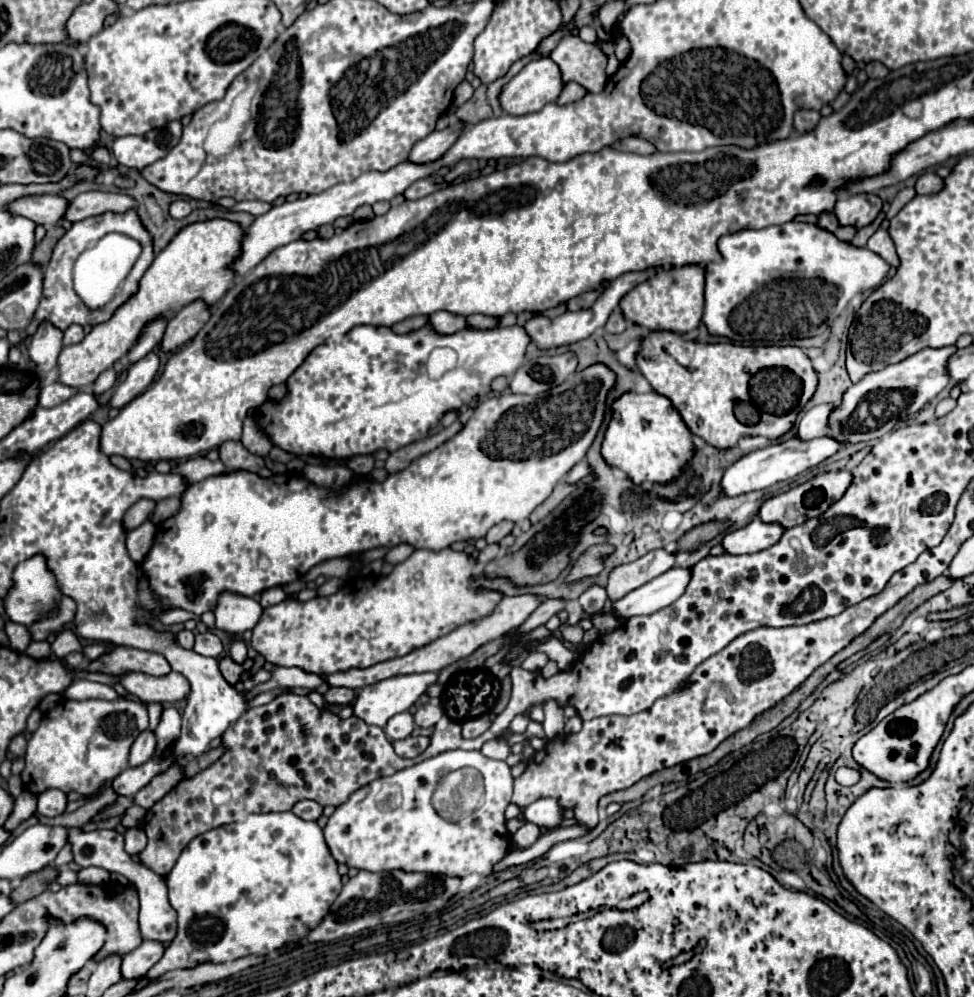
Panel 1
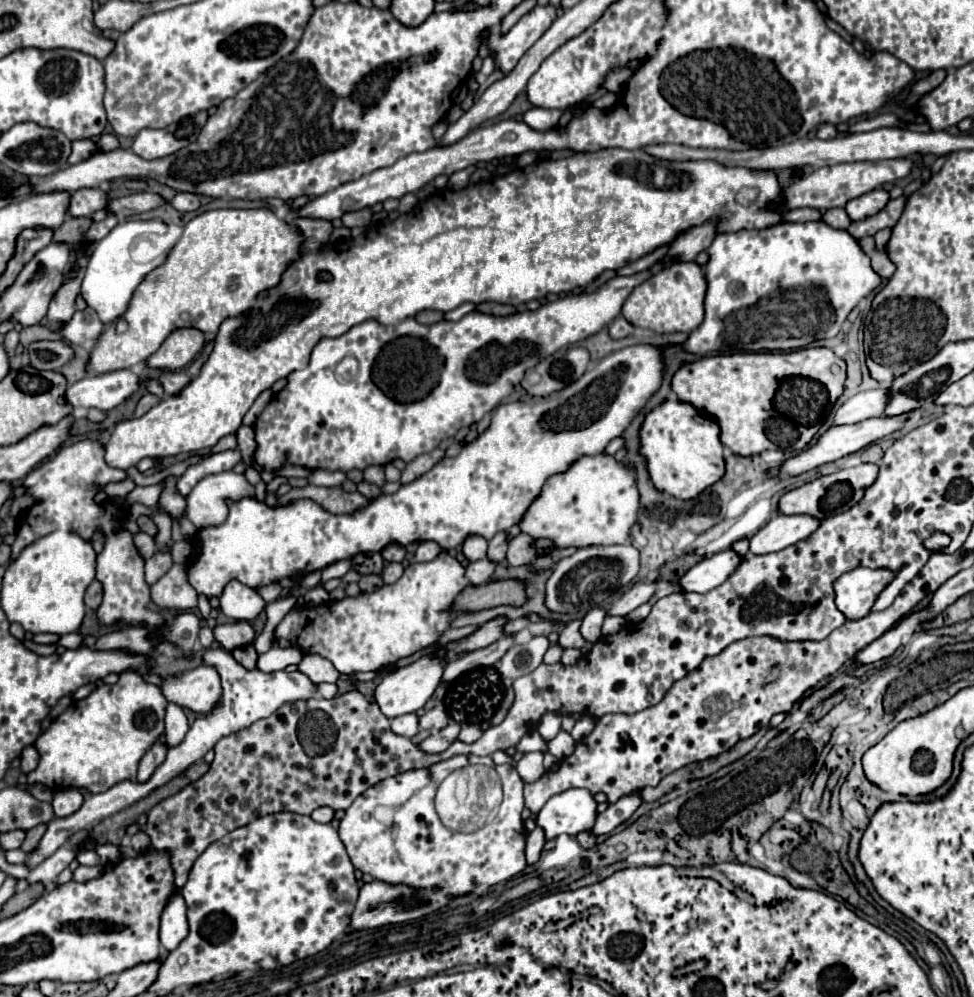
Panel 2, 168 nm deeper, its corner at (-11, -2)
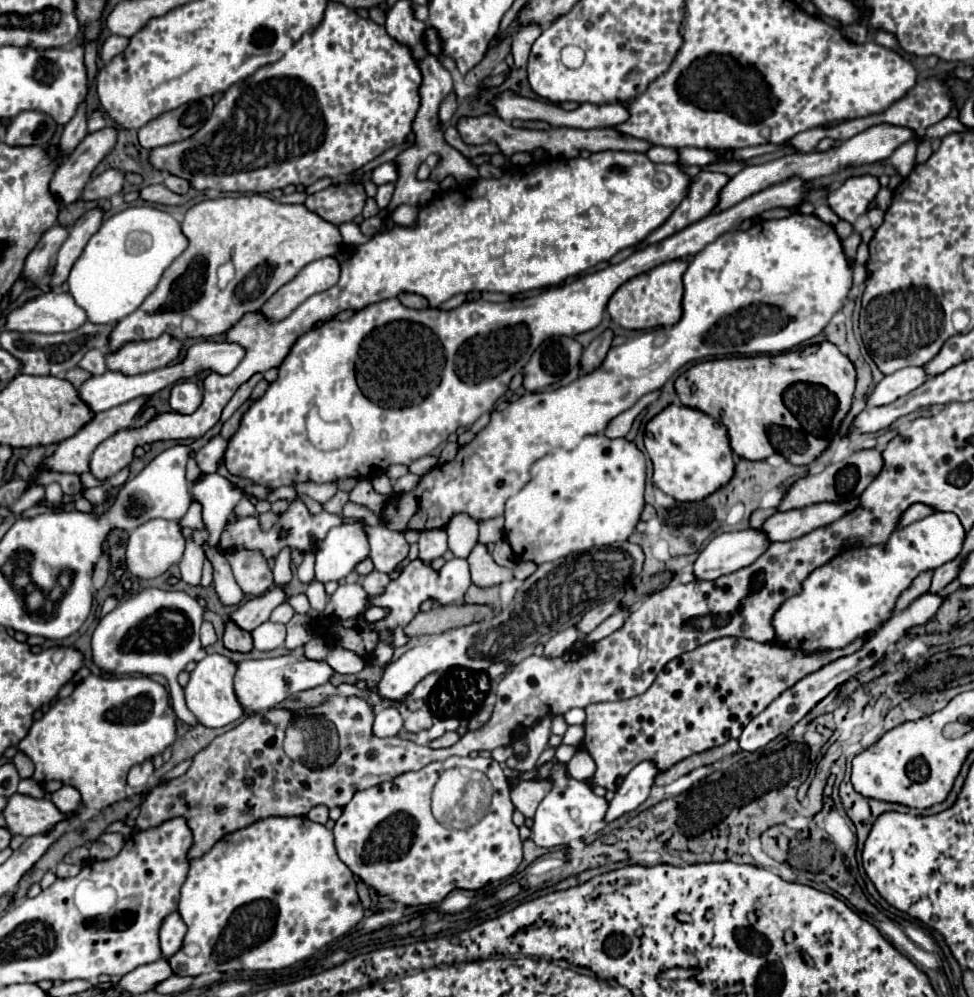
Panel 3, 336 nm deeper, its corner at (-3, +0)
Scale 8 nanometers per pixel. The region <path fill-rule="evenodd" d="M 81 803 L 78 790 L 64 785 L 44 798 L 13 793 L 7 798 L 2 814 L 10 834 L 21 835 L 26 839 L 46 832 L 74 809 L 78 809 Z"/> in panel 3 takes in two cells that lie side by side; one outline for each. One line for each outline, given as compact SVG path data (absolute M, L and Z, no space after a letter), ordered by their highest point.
M64 785L57 792L50 794L49 799L55 804L58 812L70 814L82 803L81 794L73 786Z
M13 793L7 798L5 808L2 808L3 818L5 818L6 828L12 835L21 835L28 838L28 836L36 836L46 832L57 824L58 821L63 820L68 814L58 812L55 804L51 802L49 796L44 798L34 798L33 796L26 796L25 794Z

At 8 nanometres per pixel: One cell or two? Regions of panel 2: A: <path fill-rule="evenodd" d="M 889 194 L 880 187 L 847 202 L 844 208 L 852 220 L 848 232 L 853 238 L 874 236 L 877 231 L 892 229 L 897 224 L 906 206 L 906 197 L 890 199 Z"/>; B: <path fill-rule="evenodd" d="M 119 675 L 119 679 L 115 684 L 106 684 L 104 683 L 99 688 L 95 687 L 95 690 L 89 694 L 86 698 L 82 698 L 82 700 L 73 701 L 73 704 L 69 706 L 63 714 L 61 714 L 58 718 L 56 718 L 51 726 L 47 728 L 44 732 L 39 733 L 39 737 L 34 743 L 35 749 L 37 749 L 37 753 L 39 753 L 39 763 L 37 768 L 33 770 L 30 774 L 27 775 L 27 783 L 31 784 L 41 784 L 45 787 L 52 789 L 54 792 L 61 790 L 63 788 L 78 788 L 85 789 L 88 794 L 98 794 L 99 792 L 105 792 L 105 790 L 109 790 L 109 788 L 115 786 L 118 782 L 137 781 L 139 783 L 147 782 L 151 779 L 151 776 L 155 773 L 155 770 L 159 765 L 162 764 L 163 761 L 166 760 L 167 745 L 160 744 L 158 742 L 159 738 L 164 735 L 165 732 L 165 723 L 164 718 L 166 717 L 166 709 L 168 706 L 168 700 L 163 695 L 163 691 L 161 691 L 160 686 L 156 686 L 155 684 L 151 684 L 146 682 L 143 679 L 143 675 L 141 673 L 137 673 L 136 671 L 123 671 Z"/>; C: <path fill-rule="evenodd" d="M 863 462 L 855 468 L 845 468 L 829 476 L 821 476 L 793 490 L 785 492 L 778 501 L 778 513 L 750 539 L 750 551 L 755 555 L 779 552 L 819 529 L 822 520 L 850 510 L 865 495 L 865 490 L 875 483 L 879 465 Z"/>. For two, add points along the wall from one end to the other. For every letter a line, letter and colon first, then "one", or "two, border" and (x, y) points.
A: two, border (890, 199), (881, 209), (869, 217), (852, 221)
B: two, border (157, 742), (140, 758), (135, 776), (136, 780)
C: two, border (778, 513), (785, 513), (787, 515), (807, 513), (821, 521)

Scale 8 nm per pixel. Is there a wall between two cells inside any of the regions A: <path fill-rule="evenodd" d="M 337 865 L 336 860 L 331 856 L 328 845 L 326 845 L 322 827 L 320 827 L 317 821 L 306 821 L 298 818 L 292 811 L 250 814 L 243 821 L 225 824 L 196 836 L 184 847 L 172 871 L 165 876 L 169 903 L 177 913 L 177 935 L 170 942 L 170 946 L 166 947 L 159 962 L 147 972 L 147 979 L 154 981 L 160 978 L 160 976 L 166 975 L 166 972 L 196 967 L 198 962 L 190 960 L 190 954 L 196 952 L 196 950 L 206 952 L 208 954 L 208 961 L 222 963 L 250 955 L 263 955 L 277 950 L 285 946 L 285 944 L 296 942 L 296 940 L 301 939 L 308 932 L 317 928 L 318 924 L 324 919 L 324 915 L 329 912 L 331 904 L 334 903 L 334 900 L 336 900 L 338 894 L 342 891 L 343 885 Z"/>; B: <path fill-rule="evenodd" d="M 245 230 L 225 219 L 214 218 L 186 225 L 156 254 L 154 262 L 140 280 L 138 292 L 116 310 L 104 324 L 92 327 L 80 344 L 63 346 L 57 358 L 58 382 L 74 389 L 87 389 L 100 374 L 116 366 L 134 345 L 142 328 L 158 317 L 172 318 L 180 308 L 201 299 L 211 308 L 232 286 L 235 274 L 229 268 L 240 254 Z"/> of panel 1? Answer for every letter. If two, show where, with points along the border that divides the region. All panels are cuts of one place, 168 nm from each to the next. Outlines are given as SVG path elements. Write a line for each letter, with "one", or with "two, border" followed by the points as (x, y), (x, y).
A: one
B: one

